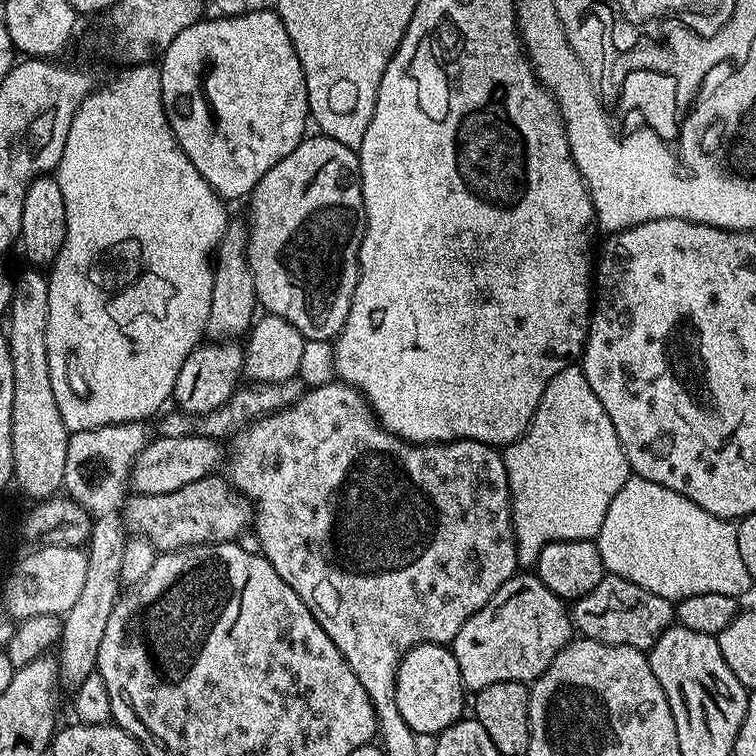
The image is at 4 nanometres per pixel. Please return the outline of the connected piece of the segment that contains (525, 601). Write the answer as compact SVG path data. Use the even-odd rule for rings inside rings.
M535 574L511 576L501 588L496 591L494 598L482 606L482 610L475 612L458 630L455 640L450 647L454 658L458 662L458 670L462 674L462 682L469 693L475 694L486 686L494 686L494 682L507 680L522 680L531 682L545 672L550 662L561 650L571 644L574 639L570 608L565 601L554 594L540 581Z

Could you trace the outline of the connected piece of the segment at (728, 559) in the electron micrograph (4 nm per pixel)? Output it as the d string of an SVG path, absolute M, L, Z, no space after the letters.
M633 475L614 494L594 543L602 554L605 573L626 578L626 582L673 602L694 594L730 594L738 598L750 583L746 562L738 554L738 538L725 521L702 510L690 498L641 476Z

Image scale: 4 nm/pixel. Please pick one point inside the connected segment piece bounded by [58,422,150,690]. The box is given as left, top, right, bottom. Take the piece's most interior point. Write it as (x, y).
(99, 462)

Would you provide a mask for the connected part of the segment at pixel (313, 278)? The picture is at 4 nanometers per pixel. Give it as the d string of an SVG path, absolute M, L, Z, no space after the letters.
M323 134L315 135L309 135L307 138L301 140L297 148L290 150L290 154L286 154L286 158L282 158L282 162L278 162L278 166L270 166L270 170L266 170L266 174L262 174L262 178L247 197L246 203L248 203L249 212L247 215L250 217L248 265L250 266L250 274L254 278L256 299L259 307L265 313L277 316L278 318L286 318L286 322L290 322L290 326L294 326L294 330L298 330L303 334L305 341L325 340L332 342L335 341L341 330L344 329L344 323L350 314L354 290L358 286L360 247L362 246L364 227L366 226L366 210L364 209L364 195L362 194L362 186L360 185L359 155L353 149L342 146L342 142L334 142L334 138Z

